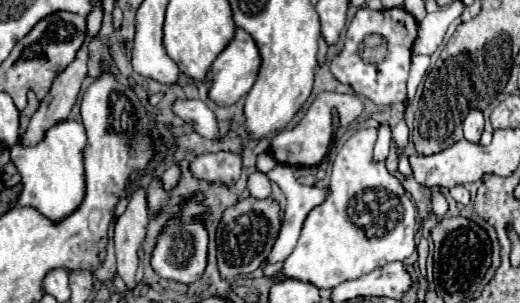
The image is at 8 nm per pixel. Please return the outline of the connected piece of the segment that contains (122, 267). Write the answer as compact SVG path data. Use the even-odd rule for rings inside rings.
M136 190L130 196L130 204L124 214L116 220L114 226L114 244L116 244L116 266L118 274L134 286L134 276L138 268L138 250L146 238L148 228L148 208L146 208L146 194L144 190Z

